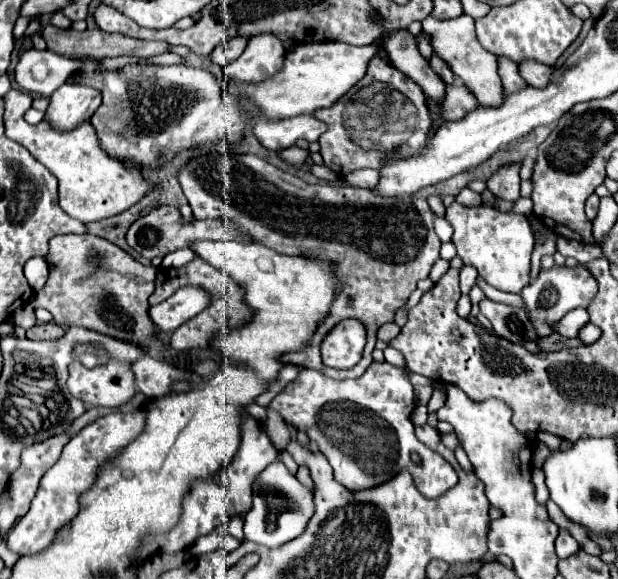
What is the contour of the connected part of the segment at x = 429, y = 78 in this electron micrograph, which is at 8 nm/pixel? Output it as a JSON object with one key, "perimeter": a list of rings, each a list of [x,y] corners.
{"perimeter":[[[408,31],[390,33],[384,39],[382,47],[388,53],[392,65],[404,75],[408,75],[412,81],[416,81],[428,97],[432,97],[434,101],[440,101],[444,97],[444,81],[432,71],[430,63],[420,55],[416,39],[410,37]]]}

